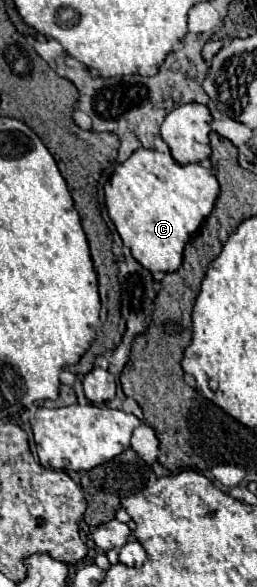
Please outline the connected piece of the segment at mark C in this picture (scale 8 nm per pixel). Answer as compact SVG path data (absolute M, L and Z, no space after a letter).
M136 150L126 162L116 166L110 182L104 186L108 190L108 216L114 222L124 246L132 250L132 256L150 272L172 272L182 264L182 252L188 238L200 228L214 208L220 194L216 176L200 164L178 164L172 154L162 154L158 150Z

